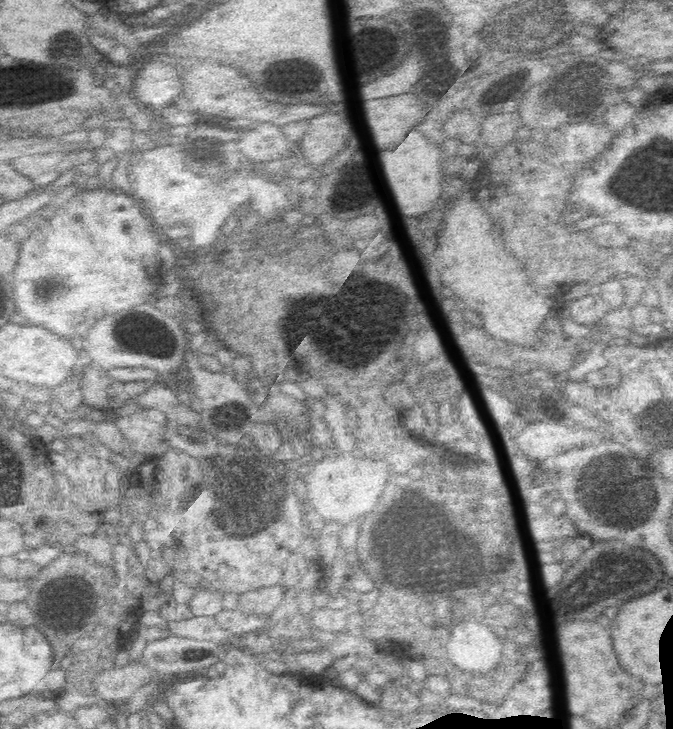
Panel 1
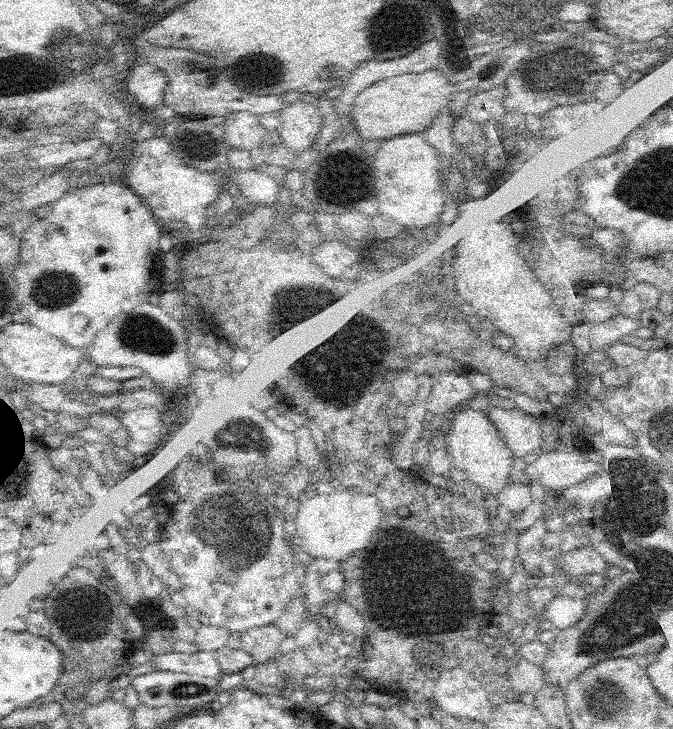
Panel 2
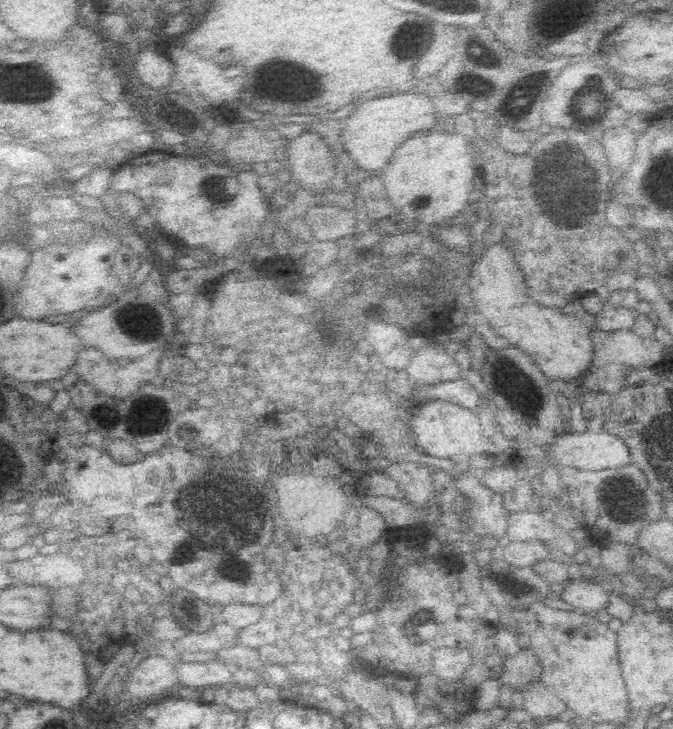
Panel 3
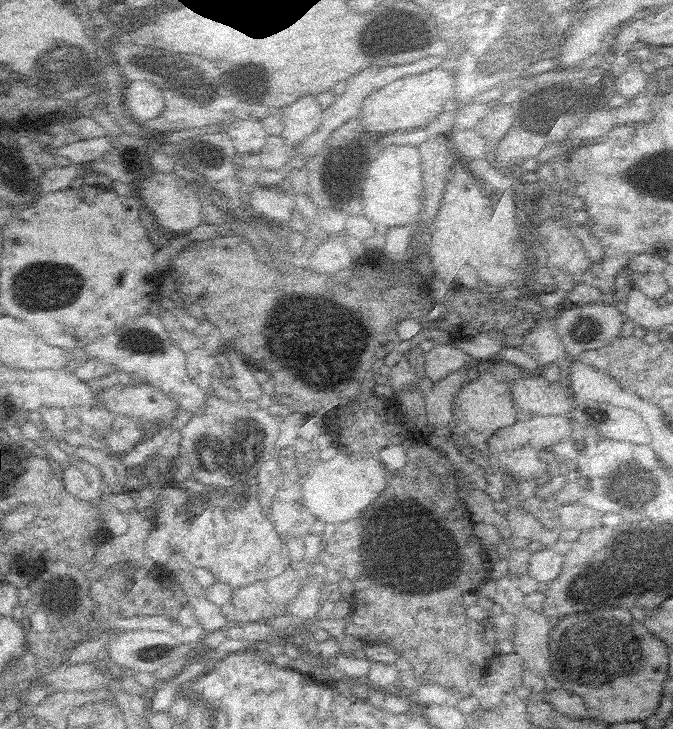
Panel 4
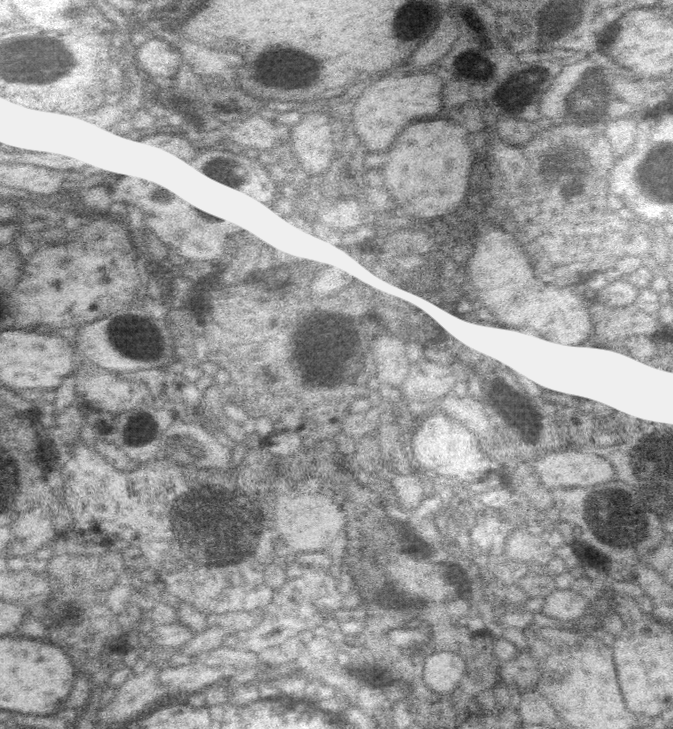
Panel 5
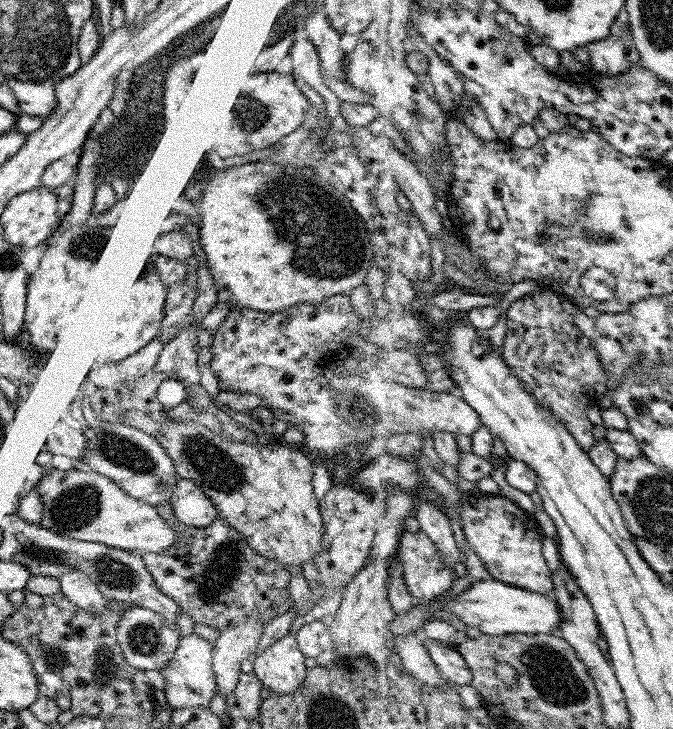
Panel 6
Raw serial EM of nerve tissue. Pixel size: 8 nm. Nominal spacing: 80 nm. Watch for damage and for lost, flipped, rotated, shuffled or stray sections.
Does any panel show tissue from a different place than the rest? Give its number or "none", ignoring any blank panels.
6

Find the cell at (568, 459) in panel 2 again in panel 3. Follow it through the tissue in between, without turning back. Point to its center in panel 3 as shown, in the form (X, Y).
(586, 451)

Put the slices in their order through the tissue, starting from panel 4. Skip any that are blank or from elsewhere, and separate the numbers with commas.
4, 2, 1, 5, 3

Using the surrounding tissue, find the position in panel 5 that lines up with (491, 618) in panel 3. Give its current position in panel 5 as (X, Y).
(487, 630)

